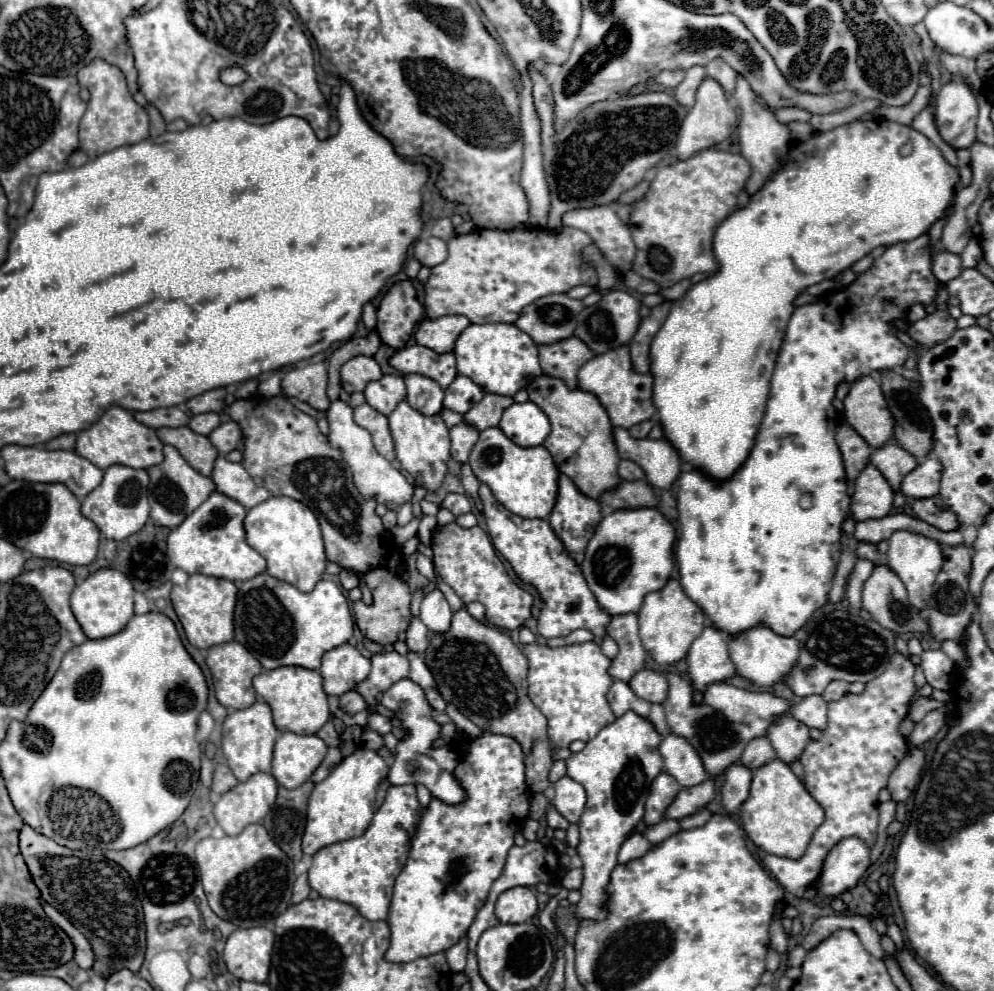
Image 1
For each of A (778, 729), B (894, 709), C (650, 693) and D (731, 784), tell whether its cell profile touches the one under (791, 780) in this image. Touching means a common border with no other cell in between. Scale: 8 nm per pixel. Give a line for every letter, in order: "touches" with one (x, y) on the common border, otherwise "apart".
A: touches (782, 760)
B: touches (812, 834)
C: apart
D: touches (747, 793)

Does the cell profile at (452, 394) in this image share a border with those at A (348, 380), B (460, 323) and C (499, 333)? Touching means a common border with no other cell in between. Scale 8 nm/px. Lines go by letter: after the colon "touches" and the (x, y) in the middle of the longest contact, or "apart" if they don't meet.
A: apart
B: apart
C: touches (474, 381)

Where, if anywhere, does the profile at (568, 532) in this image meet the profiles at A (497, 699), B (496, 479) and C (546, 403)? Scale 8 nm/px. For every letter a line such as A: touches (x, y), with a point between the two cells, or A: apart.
A: apart
B: touches (556, 496)
C: touches (578, 487)

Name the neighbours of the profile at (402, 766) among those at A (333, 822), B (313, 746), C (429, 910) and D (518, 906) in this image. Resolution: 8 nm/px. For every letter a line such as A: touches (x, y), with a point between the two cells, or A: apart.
A: touches (387, 776)
B: apart
C: touches (456, 781)
D: apart

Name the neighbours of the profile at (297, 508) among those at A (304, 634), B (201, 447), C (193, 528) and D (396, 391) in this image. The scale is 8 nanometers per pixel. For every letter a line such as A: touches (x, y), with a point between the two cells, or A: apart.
A: touches (292, 584)
B: apart
C: touches (250, 545)
D: apart

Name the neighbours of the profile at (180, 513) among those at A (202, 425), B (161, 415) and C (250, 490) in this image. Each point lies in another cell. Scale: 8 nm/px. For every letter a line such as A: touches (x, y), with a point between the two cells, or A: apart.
A: apart
B: apart
C: touches (214, 482)

